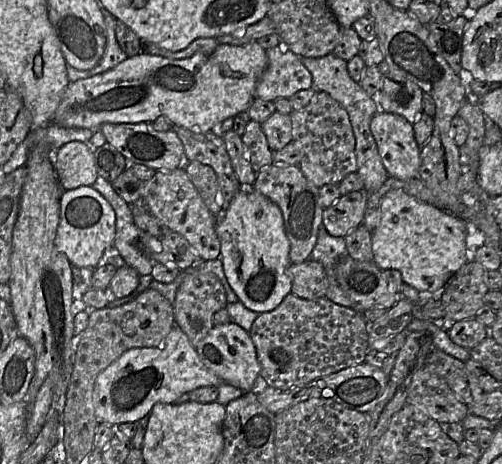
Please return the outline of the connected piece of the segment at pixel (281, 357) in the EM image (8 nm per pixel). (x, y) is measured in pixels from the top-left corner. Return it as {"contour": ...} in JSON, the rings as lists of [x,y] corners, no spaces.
{"contour":[[[289,293],[278,307],[259,314],[254,320],[249,335],[255,345],[261,366],[260,377],[268,387],[292,389],[316,379],[368,361],[369,332],[362,312],[338,305],[326,297],[317,299],[300,298]]]}

